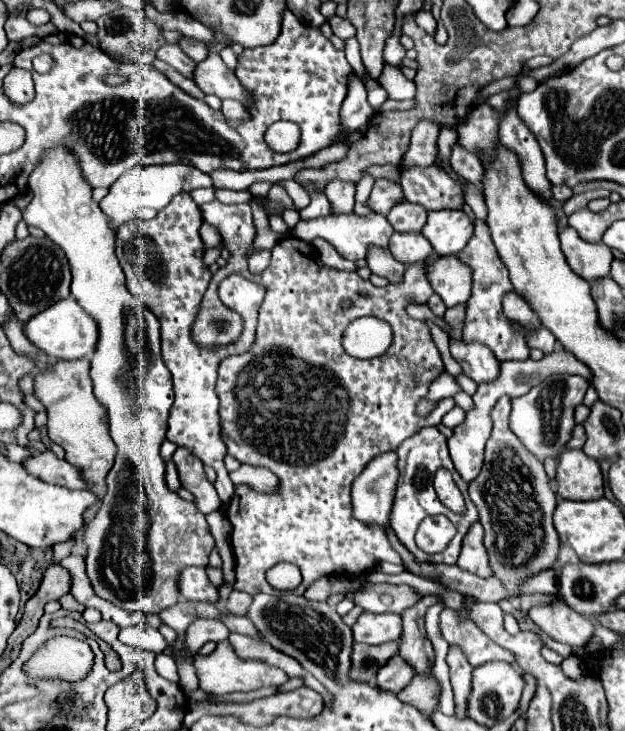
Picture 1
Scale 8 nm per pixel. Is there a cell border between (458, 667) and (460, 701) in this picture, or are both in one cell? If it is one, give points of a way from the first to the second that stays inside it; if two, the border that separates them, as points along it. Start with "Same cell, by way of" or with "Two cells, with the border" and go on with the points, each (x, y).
Same cell, by way of (461, 684)

